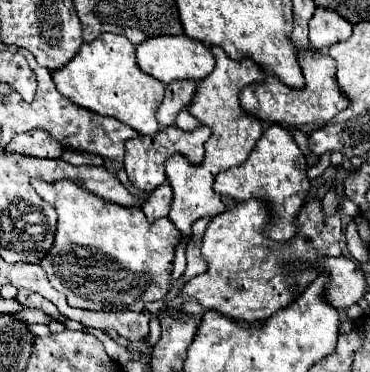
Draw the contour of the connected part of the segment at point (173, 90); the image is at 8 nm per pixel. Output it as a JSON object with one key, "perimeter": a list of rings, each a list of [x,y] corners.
{"perimeter":[[[175,81],[167,87],[165,99],[157,111],[157,121],[159,121],[161,129],[175,125],[177,113],[191,105],[195,91],[197,91],[195,81]]]}

